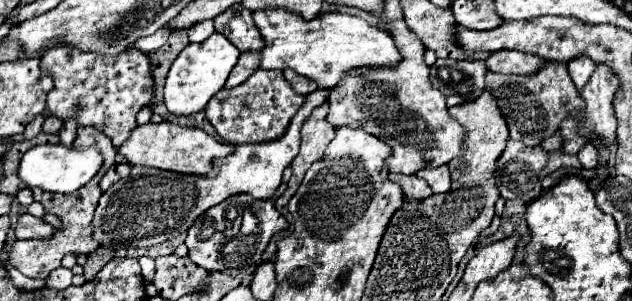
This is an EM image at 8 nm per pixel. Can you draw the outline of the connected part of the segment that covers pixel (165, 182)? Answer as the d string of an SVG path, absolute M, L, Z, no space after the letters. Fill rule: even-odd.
M316 89L308 95L308 103L288 127L288 133L280 141L268 141L264 145L236 145L236 151L226 159L216 161L218 175L214 179L180 175L154 167L132 167L124 181L118 181L102 193L94 215L94 239L110 249L122 247L150 247L164 243L180 233L186 233L194 219L198 219L206 209L222 203L230 195L248 193L254 199L272 199L282 183L284 169L292 163L300 147L300 125L312 113L314 107L322 105L328 97L328 89Z

